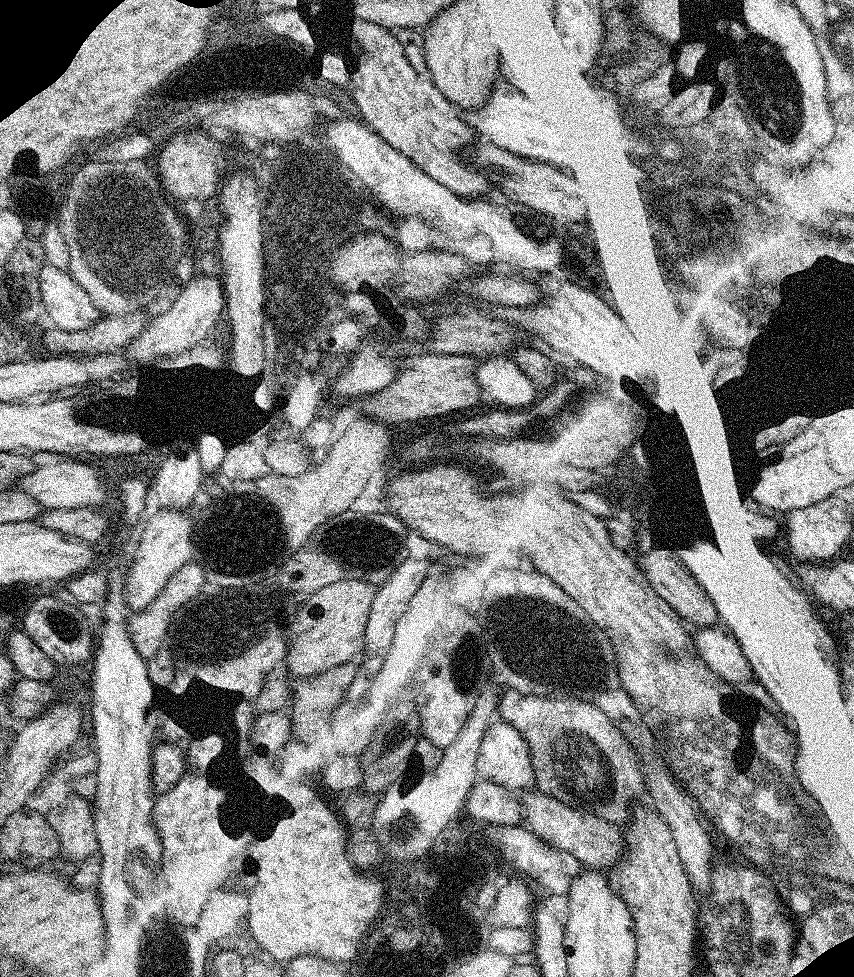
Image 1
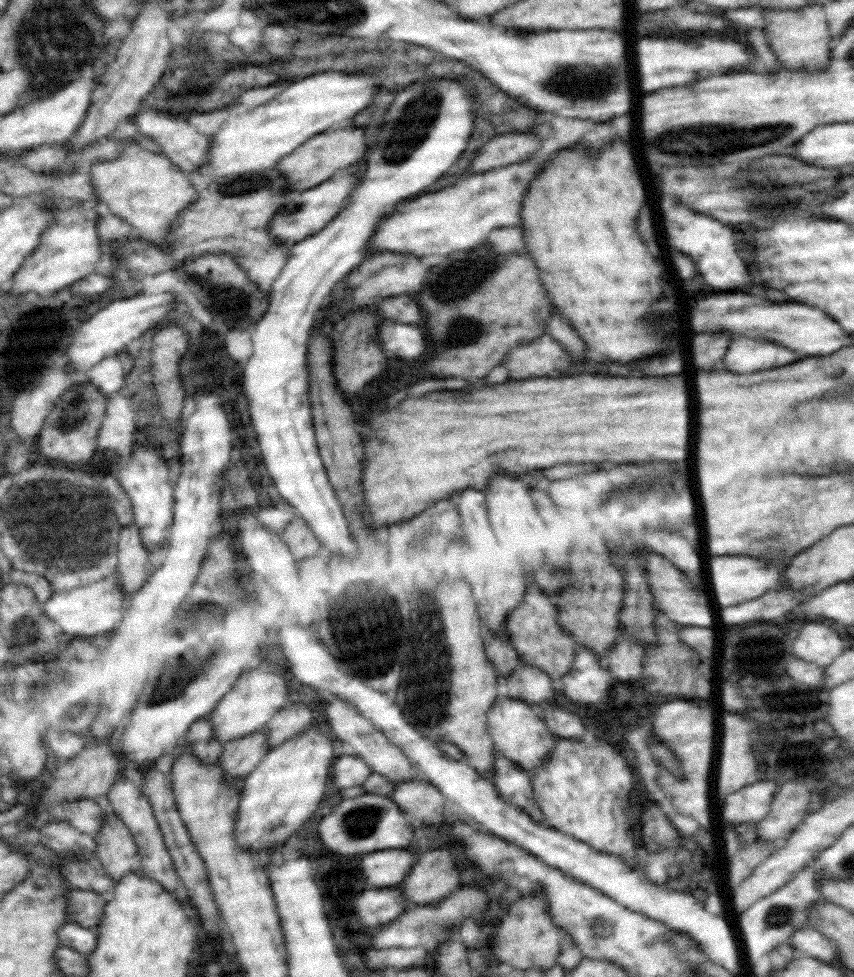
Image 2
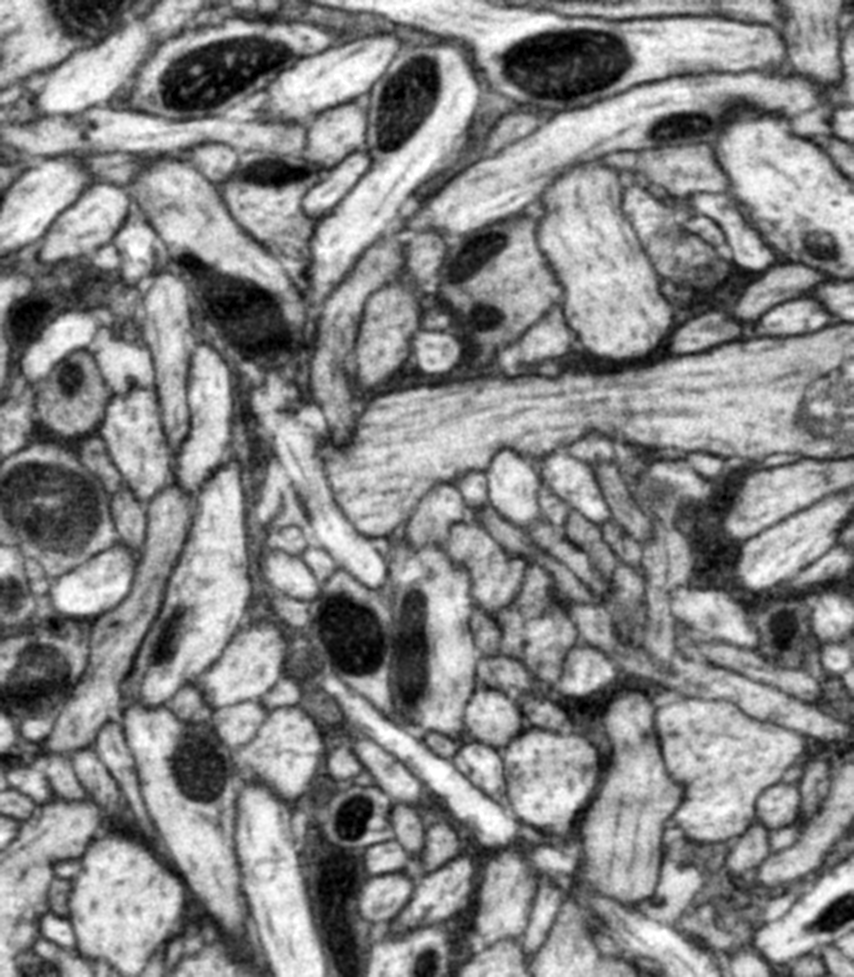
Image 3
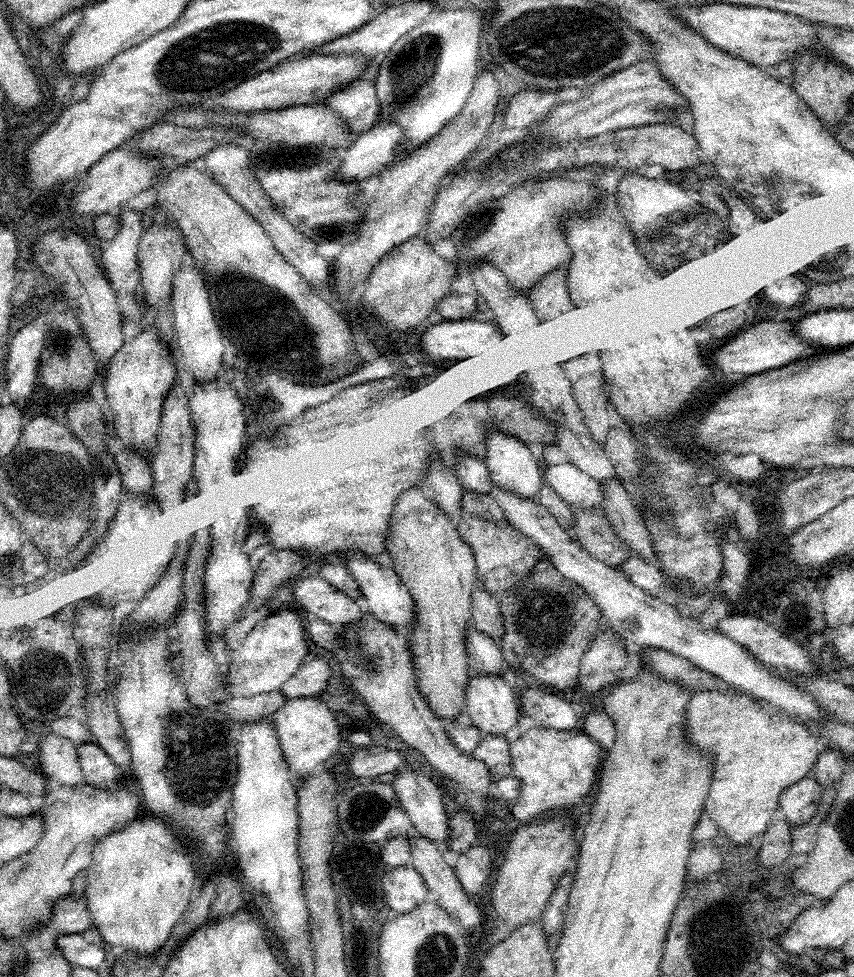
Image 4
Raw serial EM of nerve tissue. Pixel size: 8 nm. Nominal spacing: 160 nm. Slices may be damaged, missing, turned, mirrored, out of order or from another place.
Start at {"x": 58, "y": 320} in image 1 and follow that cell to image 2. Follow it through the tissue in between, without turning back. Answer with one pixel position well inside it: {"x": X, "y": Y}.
{"x": 85, "y": 611}

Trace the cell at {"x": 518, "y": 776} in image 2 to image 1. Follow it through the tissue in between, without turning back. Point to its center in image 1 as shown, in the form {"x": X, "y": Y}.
{"x": 170, "y": 760}

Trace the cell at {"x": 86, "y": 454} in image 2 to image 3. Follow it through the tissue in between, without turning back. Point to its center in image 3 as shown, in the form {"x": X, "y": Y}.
{"x": 71, "y": 402}

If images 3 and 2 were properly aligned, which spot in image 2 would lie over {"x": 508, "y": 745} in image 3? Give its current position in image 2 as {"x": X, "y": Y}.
{"x": 529, "y": 733}

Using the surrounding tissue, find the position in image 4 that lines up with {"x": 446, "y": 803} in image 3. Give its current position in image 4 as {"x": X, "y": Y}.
{"x": 450, "y": 812}

